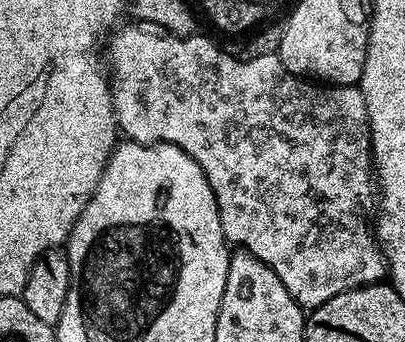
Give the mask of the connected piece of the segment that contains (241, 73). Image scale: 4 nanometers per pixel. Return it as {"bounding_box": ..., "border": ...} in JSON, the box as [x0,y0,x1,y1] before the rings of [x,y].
{"bounding_box":[106,20,386,311],"border":[[[133,20],[131,24],[121,24],[106,41],[106,65],[110,70],[112,102],[116,108],[119,132],[127,140],[143,145],[176,145],[203,167],[206,179],[216,196],[225,241],[262,259],[262,263],[269,265],[274,275],[282,279],[286,291],[290,291],[294,300],[308,311],[317,309],[322,303],[334,299],[334,295],[347,289],[383,282],[386,277],[386,262],[374,232],[372,129],[368,125],[366,99],[360,88],[355,85],[313,83],[311,80],[296,77],[286,71],[277,55],[262,55],[262,59],[240,61],[233,57],[227,48],[219,49],[208,37],[179,37],[166,31],[166,27],[158,27],[158,23],[149,21]]]}

